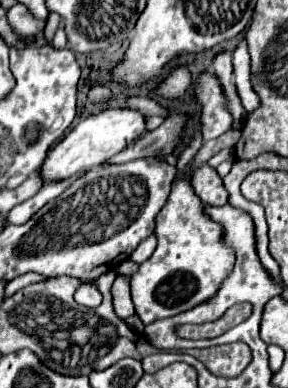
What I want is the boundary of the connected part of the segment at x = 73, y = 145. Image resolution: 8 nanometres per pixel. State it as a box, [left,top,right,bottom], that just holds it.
[39,108,145,184]

